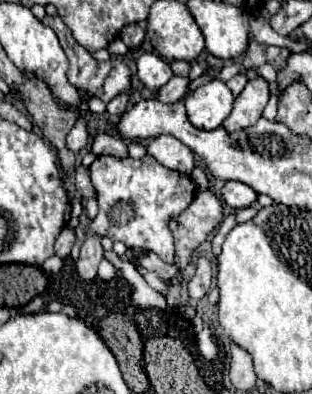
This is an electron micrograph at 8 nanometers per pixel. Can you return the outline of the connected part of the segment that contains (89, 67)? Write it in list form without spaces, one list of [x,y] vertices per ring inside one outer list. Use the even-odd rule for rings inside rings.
[[[44,16],[42,20],[44,26],[52,28],[60,40],[60,46],[64,48],[68,60],[70,60],[70,68],[66,72],[68,82],[88,94],[88,96],[96,96],[96,98],[104,98],[104,78],[108,76],[108,72],[112,70],[112,60],[110,62],[98,62],[96,58],[92,58],[82,46],[76,44],[76,40],[72,38],[70,30],[66,28],[66,24],[62,22],[60,16]]]

